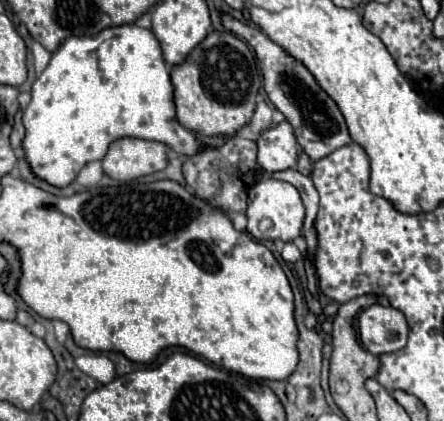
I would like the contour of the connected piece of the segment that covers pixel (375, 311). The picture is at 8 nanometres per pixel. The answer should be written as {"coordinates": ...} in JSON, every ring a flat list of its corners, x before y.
{"coordinates":[[375,303,359,311,357,323,361,345,373,355,399,351,407,343,409,327,405,315,395,307]]}

